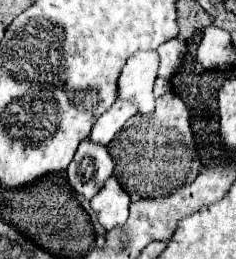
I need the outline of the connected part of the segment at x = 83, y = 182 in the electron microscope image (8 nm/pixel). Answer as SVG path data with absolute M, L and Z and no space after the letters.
M86 138L80 142L74 160L68 164L66 172L72 190L90 200L104 186L112 170L114 162L108 154L108 148Z

